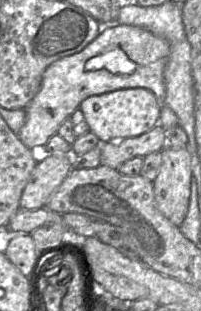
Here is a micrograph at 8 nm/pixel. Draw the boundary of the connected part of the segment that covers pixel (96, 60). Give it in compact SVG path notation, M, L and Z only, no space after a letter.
M104 25L98 36L80 52L63 57L45 70L40 90L25 107L26 120L18 138L28 148L45 146L48 140L57 133L60 125L79 108L80 103L93 95L100 95L128 88L145 88L156 97L160 108L165 106L164 70L170 54L169 43L153 33L131 25Z

